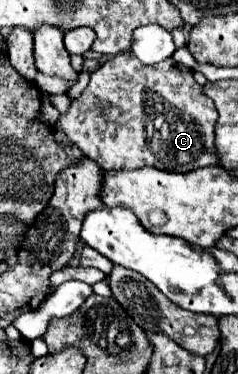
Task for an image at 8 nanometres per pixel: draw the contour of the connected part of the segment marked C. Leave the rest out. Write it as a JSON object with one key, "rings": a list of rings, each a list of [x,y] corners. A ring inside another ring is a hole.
{"rings":[[[125,51],[111,57],[97,71],[91,73],[89,85],[71,103],[69,111],[59,117],[57,127],[61,127],[67,133],[67,137],[87,157],[97,161],[105,171],[155,167],[161,171],[187,173],[199,167],[217,165],[215,131],[213,131],[215,121],[217,121],[215,103],[203,93],[203,87],[193,79],[191,69],[177,65],[173,57],[149,67],[137,61],[137,57],[131,51]]]}

